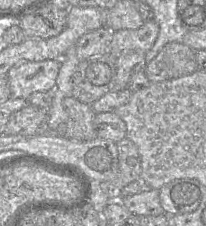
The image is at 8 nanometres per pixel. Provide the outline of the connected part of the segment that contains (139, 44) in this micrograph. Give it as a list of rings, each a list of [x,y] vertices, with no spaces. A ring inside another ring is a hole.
[[[154,20],[145,21],[137,29],[121,29],[113,31],[111,53],[118,54],[133,50],[148,51],[159,34],[159,25]]]

